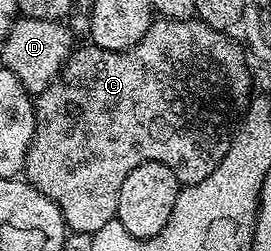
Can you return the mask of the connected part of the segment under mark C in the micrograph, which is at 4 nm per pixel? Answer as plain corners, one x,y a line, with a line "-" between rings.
196,16
183,20
158,17
149,25
143,38
136,42
130,50
104,50
92,44
78,45
66,59
60,70
60,75
41,94
36,95
33,111
37,127
25,157
23,178
60,208
63,212
65,225
72,233
93,234
99,228
103,228
103,224
116,219
119,188
123,188
123,180
127,180
127,172
131,172
131,168
139,168
139,164
144,162
167,164
167,168
171,168
171,172
175,172
175,176
182,186
199,184
199,180
207,180
207,176
211,176
211,172
215,172
219,160
223,160
223,156
229,151
231,127
234,125
233,109
236,106
244,107
248,103
251,97
249,89
253,86
253,78
249,75
249,66
245,63
246,51
240,41
237,43
235,39
229,37
233,36
224,30
211,28

